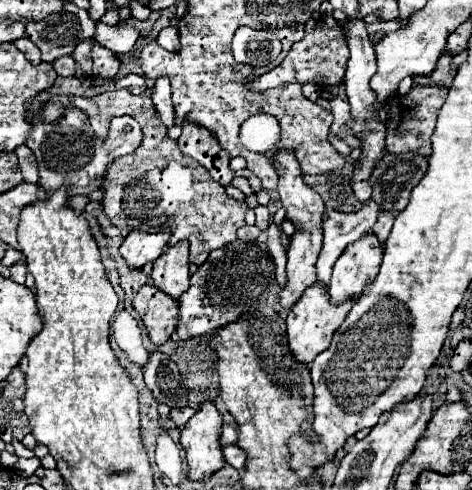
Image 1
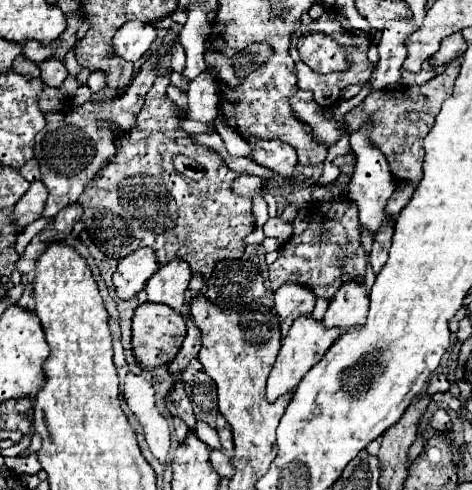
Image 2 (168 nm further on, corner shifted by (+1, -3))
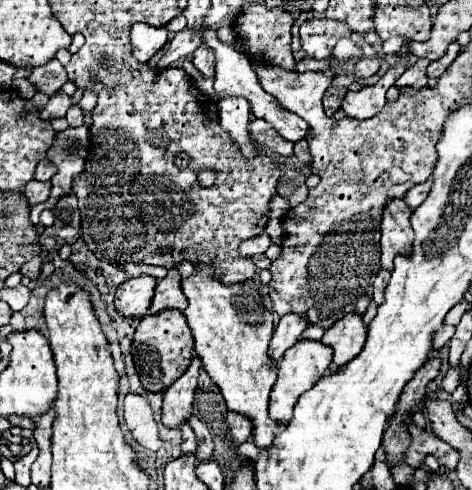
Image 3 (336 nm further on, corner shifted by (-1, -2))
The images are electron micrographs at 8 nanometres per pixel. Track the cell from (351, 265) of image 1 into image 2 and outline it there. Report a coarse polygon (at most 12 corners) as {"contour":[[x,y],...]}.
{"contour":[[344,283],[322,323],[340,331],[362,327],[370,301],[364,285]]}

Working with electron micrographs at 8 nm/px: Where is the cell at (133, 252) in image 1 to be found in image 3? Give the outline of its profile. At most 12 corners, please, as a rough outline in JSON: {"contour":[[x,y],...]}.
{"contour":[[126,278],[116,288],[122,316],[144,316],[156,278]]}

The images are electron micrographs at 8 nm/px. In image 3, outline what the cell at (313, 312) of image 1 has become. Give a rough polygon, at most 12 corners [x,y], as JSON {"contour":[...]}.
{"contour":[[298,340],[278,362],[270,418],[286,424],[298,396],[332,362],[330,346]]}

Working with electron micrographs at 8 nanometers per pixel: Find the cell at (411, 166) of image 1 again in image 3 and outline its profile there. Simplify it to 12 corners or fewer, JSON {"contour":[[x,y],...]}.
{"contour":[[378,270],[373,284],[373,300],[384,301],[390,270]]}

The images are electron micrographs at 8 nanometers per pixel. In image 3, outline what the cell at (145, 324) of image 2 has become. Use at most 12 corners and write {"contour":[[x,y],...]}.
{"contour":[[178,310],[142,316],[132,358],[142,386],[160,392],[194,352]]}

